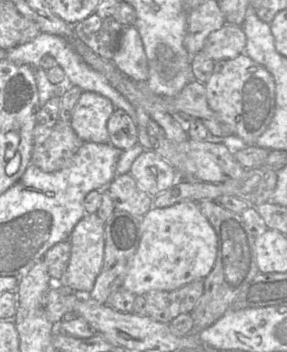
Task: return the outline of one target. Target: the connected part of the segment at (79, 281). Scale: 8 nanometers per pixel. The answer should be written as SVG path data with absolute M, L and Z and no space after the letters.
M95 213L85 214L74 227L69 242L70 260L59 283L89 295L103 265L104 222Z

